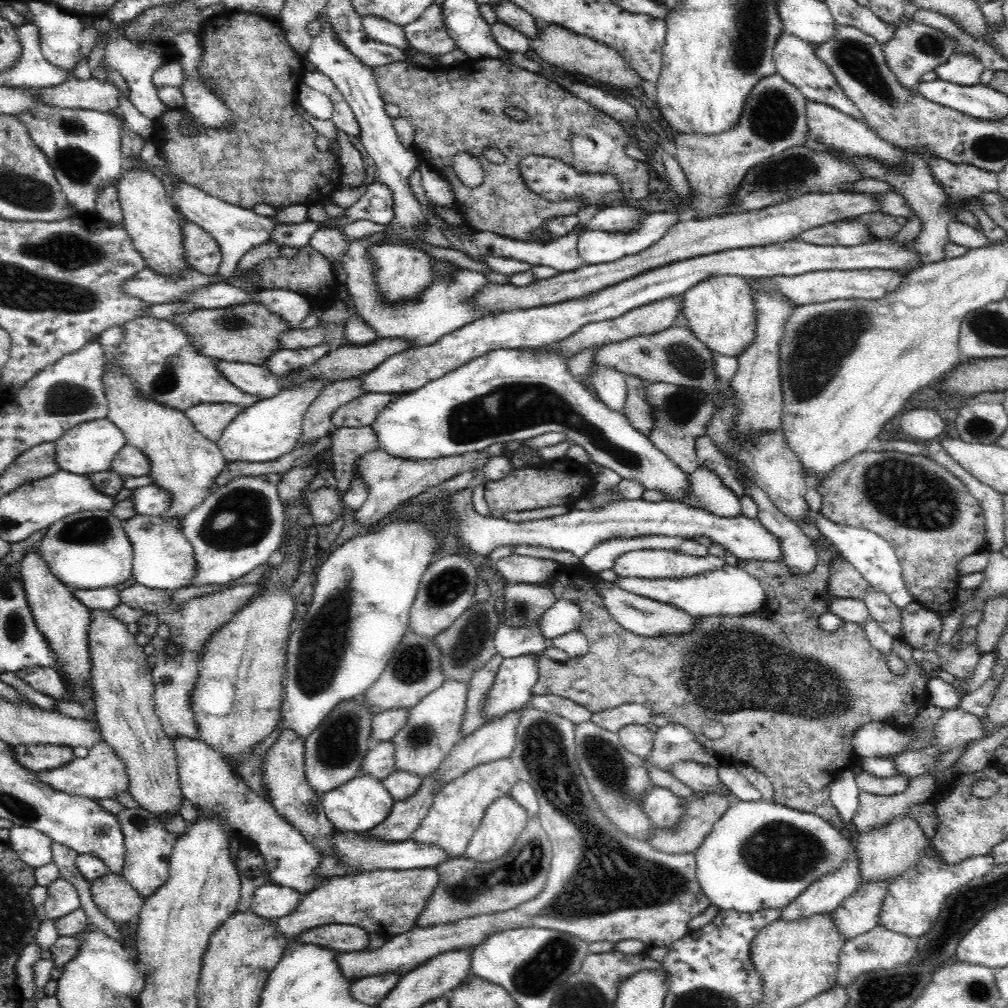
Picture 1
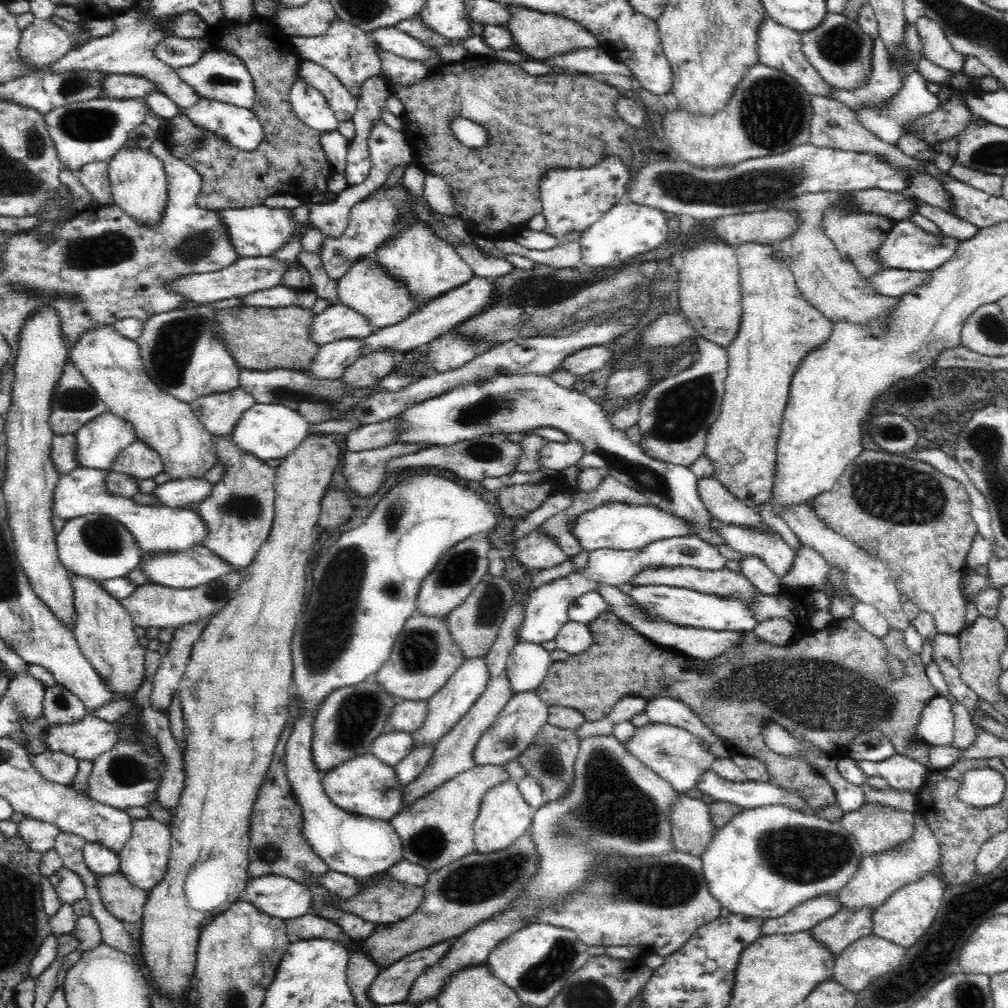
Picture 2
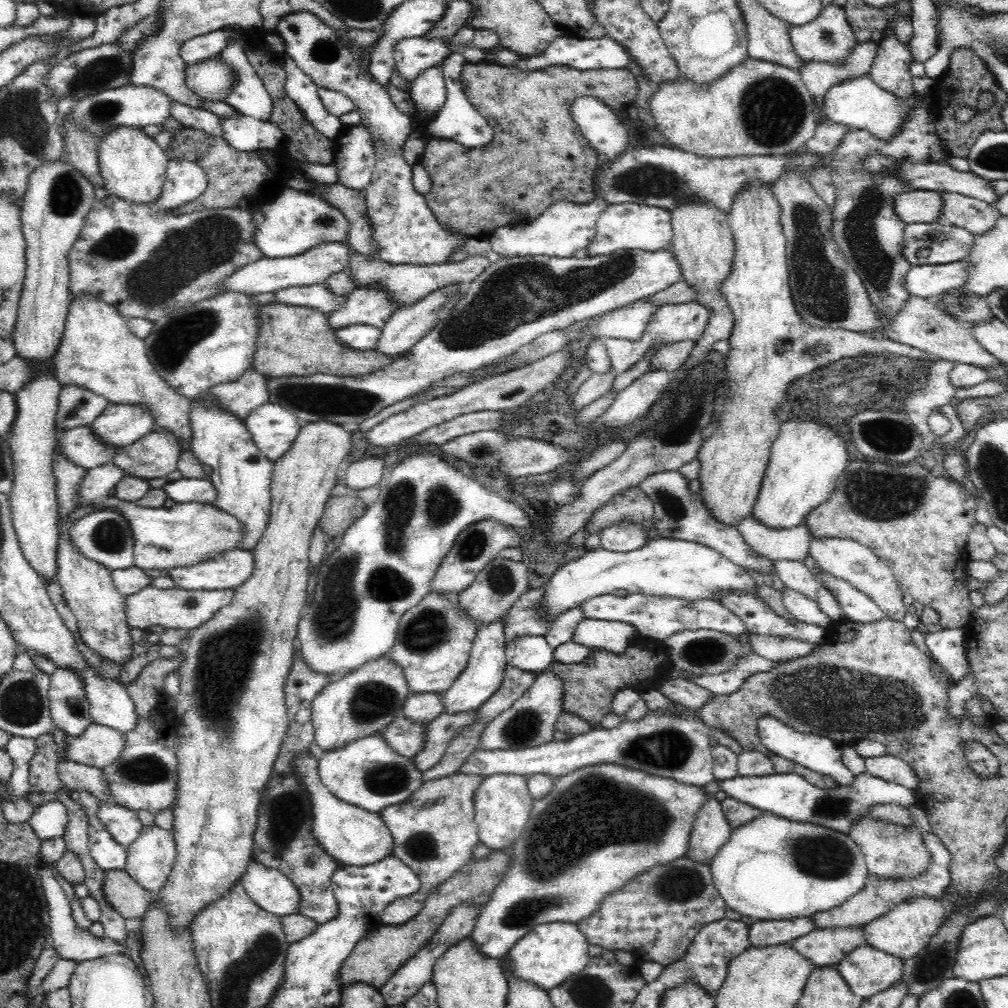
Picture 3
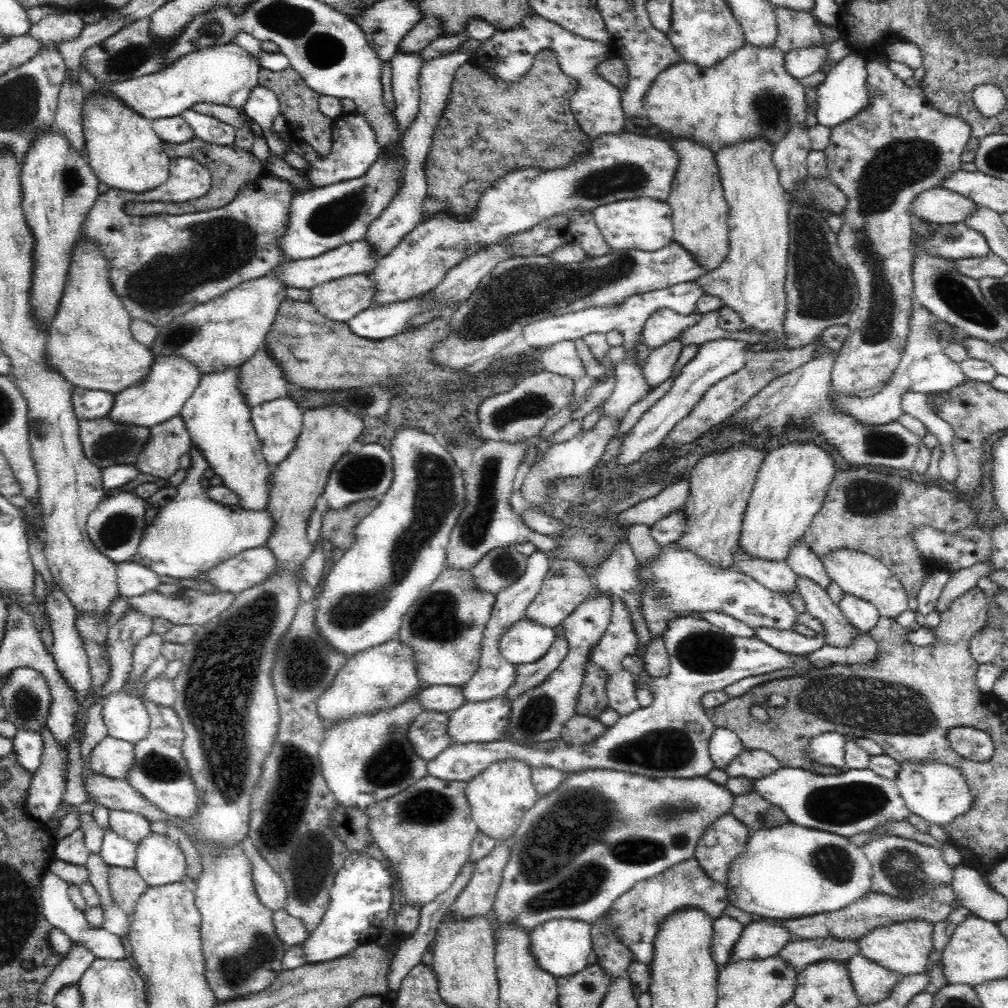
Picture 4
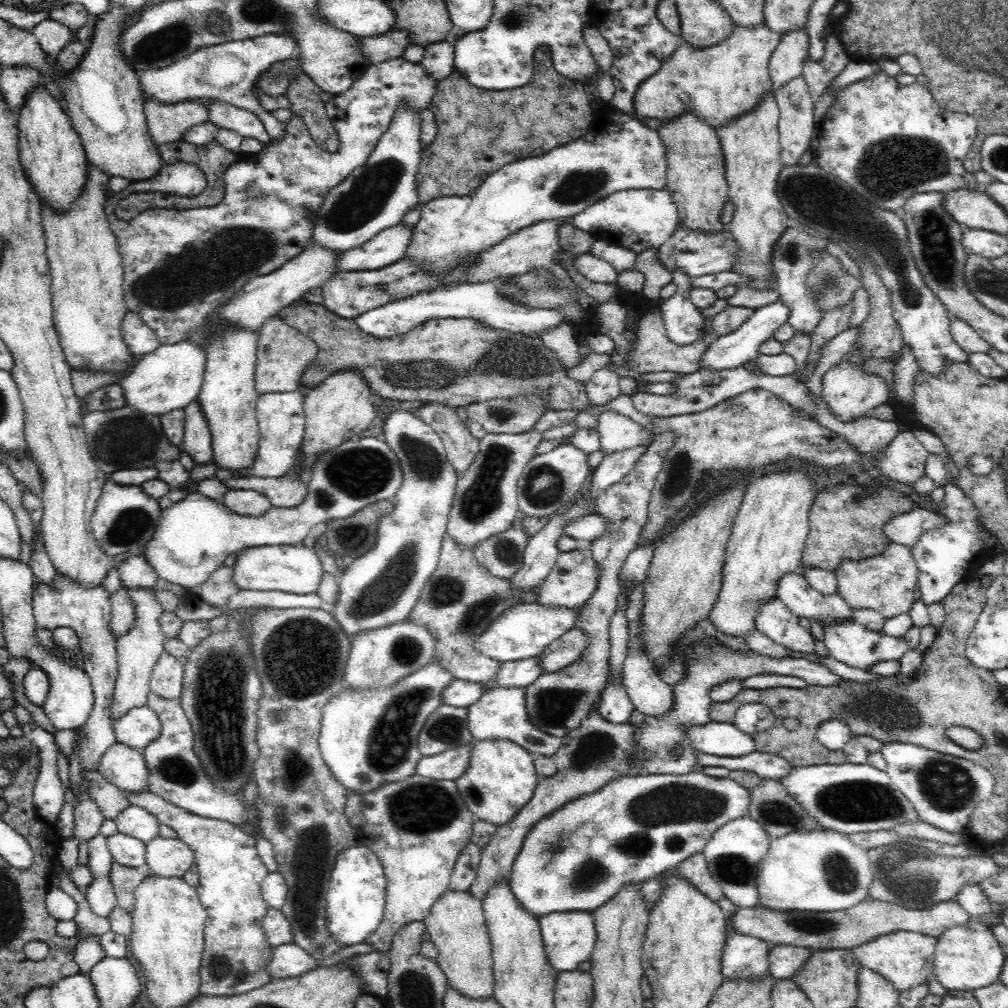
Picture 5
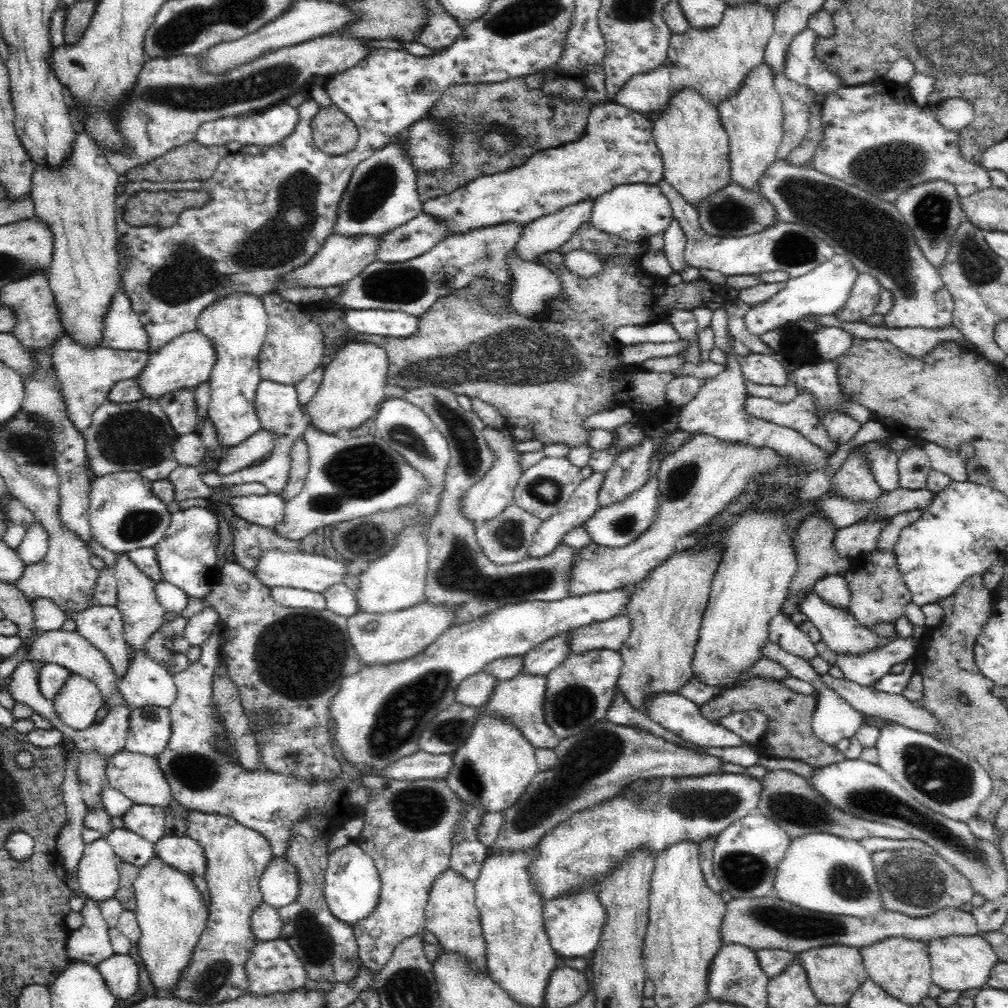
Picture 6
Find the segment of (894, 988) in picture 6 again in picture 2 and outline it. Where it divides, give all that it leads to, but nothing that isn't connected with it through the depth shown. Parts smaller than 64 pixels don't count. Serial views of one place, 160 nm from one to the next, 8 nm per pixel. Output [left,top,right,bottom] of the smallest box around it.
[871,873,947,950]

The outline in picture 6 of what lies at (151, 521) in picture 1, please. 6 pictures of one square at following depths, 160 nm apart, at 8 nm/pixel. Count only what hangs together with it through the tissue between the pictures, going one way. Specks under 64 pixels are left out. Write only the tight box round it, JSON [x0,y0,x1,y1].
[257,549,354,594]

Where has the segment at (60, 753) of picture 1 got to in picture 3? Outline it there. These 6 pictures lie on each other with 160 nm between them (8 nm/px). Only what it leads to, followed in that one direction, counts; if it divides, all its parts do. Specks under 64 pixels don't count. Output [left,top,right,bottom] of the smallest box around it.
[59,761,118,806]

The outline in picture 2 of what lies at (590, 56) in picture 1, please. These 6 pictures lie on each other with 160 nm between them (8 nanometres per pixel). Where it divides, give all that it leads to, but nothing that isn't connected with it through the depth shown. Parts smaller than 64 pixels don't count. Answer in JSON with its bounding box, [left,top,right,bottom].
[504,4,600,61]

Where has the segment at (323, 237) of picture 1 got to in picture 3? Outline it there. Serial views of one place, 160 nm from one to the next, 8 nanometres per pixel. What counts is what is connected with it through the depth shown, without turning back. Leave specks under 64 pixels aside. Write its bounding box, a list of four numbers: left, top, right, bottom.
[274,10,467,265]

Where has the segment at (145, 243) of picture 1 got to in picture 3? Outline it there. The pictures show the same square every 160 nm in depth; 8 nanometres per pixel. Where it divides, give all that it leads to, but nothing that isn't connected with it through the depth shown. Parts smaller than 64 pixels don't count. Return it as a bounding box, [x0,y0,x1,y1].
[96,126,170,205]

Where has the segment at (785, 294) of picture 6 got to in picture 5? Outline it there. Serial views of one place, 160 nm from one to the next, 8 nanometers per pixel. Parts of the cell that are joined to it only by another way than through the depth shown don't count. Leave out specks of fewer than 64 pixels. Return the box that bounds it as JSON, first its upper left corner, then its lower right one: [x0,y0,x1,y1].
[701,299,791,370]

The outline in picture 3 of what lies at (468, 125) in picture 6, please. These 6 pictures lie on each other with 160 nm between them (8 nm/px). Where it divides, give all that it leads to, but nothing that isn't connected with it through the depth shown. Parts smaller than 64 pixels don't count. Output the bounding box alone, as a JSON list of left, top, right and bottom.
[419,60,638,238]

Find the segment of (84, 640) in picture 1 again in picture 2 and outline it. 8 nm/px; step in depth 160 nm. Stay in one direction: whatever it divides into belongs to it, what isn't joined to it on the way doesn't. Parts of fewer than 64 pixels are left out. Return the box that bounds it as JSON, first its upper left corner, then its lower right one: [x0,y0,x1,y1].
[1,306,74,626]

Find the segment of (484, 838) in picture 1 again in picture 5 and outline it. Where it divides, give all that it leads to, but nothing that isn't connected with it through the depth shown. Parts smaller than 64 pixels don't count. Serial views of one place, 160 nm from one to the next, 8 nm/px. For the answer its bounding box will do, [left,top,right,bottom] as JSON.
[454,738,539,827]

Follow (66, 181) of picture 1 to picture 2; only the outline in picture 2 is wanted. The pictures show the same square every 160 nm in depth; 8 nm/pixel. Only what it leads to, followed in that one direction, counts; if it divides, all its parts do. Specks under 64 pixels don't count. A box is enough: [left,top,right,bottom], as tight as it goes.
[45,98,154,176]

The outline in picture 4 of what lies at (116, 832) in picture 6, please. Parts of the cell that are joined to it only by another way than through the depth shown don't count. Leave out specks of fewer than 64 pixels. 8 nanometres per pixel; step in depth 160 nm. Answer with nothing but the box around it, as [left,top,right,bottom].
[99,829,137,868]

